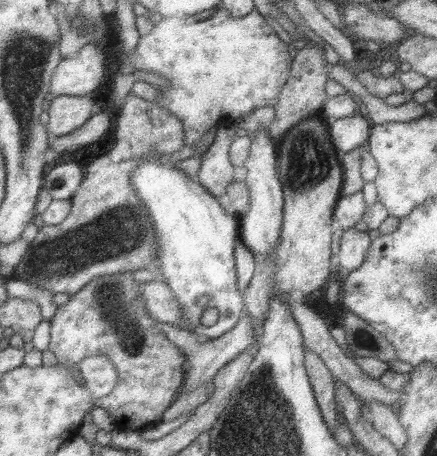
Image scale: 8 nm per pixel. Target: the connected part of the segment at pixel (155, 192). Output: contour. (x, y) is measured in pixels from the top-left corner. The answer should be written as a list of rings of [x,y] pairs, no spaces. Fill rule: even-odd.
[[[148,150],[146,156],[138,158],[138,168],[132,170],[132,186],[154,222],[158,238],[158,266],[162,270],[162,282],[174,292],[178,306],[182,308],[188,332],[196,334],[198,340],[214,340],[236,326],[246,314],[244,296],[238,288],[238,276],[234,266],[234,244],[240,234],[238,216],[226,214],[220,202],[198,182],[192,182],[188,174],[174,168],[170,162],[162,166],[162,156]],[[208,308],[218,310],[214,326],[202,326],[200,314]]]

